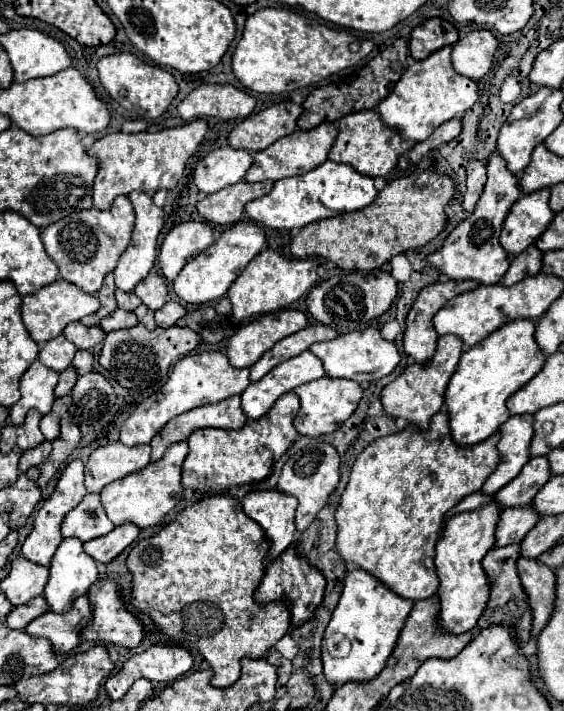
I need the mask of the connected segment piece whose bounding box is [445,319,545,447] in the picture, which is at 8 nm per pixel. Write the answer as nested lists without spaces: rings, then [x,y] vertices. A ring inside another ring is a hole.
[[[519,319],[503,325],[495,335],[483,339],[473,349],[465,349],[459,367],[449,379],[445,391],[445,405],[449,409],[449,427],[453,443],[459,447],[471,447],[491,437],[509,417],[505,401],[531,381],[545,363],[543,351],[535,343],[535,323]]]

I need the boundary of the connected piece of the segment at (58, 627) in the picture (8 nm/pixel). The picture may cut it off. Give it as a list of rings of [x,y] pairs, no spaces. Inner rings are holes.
[[[83,595],[73,603],[67,613],[57,615],[53,611],[47,611],[31,621],[25,631],[31,637],[49,639],[55,653],[71,653],[79,645],[81,629],[89,623],[87,617],[91,617],[91,607],[87,595]]]

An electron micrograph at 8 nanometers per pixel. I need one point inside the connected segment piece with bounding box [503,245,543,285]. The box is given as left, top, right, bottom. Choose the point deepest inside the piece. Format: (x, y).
(527, 263)

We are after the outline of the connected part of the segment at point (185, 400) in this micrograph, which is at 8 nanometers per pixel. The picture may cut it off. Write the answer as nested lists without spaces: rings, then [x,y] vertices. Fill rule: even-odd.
[[[219,351],[183,357],[173,365],[173,371],[171,371],[167,383],[157,393],[147,397],[131,413],[131,417],[123,423],[121,441],[129,447],[139,445],[139,443],[149,443],[169,419],[173,419],[185,411],[191,411],[191,409],[197,409],[203,405],[211,405],[211,403],[221,403],[223,399],[241,395],[249,387],[249,383],[251,383],[249,371],[239,371],[239,369],[231,367],[229,359]]]

